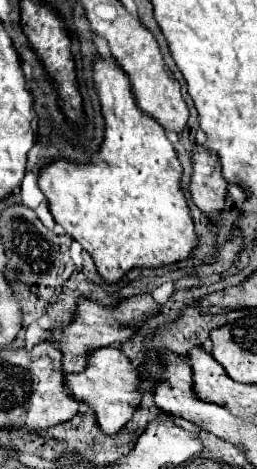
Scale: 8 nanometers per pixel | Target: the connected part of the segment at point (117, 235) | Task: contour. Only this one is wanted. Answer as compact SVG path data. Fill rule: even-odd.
M99 57L93 71L95 89L99 93L105 117L105 141L101 143L97 157L87 165L75 165L57 159L53 165L43 167L39 175L39 189L45 193L55 221L93 257L101 279L109 285L115 285L135 267L157 269L189 259L193 249L199 245L199 237L195 233L193 217L181 189L183 167L165 131L155 119L147 117L137 107L129 89L129 79L115 63Z

